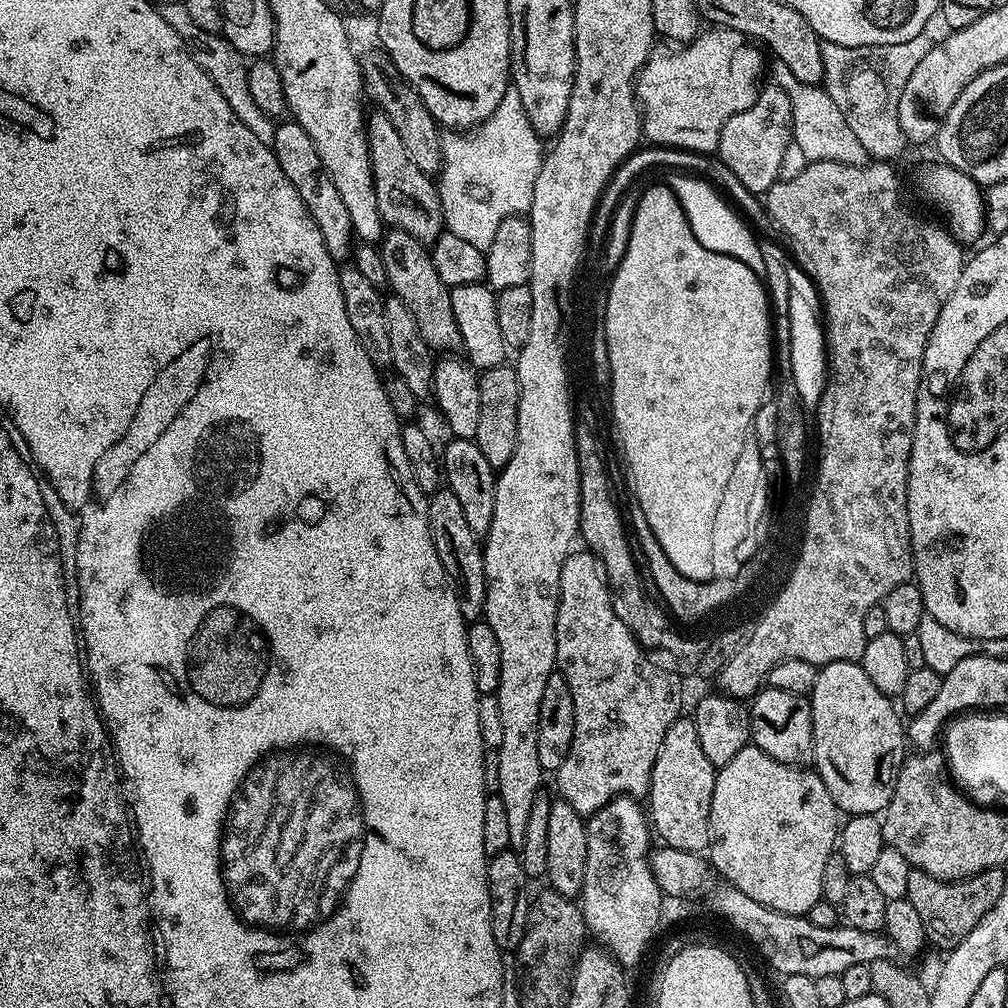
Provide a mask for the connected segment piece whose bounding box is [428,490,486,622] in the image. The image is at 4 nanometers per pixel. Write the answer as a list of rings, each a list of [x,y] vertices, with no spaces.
[[[447,490],[431,493],[428,501],[428,521],[430,522],[430,538],[434,538],[434,550],[438,550],[438,558],[442,562],[449,581],[456,587],[459,598],[458,610],[462,610],[462,618],[466,622],[476,622],[484,615],[484,599],[486,598],[486,581],[484,578],[484,549],[481,541],[470,530],[458,498]]]

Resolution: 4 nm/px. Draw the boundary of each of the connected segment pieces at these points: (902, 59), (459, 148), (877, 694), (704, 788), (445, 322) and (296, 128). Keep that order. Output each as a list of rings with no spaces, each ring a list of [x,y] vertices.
[[[927,31],[918,34],[918,38],[910,38],[910,42],[902,42],[901,44],[878,44],[875,42],[861,42],[858,46],[838,46],[838,42],[830,42],[825,40],[822,43],[822,68],[824,70],[824,79],[822,87],[825,92],[830,94],[830,98],[834,98],[834,102],[838,106],[838,110],[842,110],[842,118],[846,118],[846,122],[850,126],[850,130],[854,130],[854,135],[858,138],[858,142],[862,142],[866,154],[876,162],[896,162],[896,159],[904,152],[904,147],[909,147],[909,140],[902,130],[902,122],[898,122],[898,102],[902,98],[902,90],[906,90],[906,82],[910,82],[910,74],[914,74],[914,70],[918,67],[918,62],[922,62],[922,58],[926,58],[926,54],[930,54],[934,40]]]
[[[508,87],[498,110],[474,130],[448,130],[442,136],[444,161],[438,173],[445,229],[487,250],[504,220],[523,217],[532,209],[534,178],[542,159],[542,137],[530,126],[518,90]]]
[[[854,660],[823,665],[810,699],[814,768],[826,790],[830,790],[837,809],[848,816],[883,813],[906,759],[906,724],[900,721],[897,705],[866,678],[864,667]]]
[[[695,719],[674,721],[670,730],[666,730],[666,738],[662,738],[662,750],[658,750],[646,797],[651,827],[667,847],[699,853],[709,847],[712,839],[710,802],[714,798],[717,771],[698,742]]]
[[[389,227],[378,245],[382,258],[382,266],[386,266],[386,278],[391,291],[414,314],[414,322],[418,322],[418,330],[422,330],[422,338],[433,350],[440,354],[456,354],[463,349],[462,334],[458,334],[458,322],[454,322],[454,310],[450,307],[452,289],[438,278],[438,270],[434,270],[434,262],[429,245],[424,244],[414,234],[406,234],[406,230]]]
[[[295,122],[283,124],[277,123],[274,142],[270,145],[272,153],[278,158],[278,166],[282,166],[282,174],[290,178],[290,186],[298,190],[298,198],[310,210],[310,218],[314,218],[314,226],[322,233],[322,242],[326,242],[326,250],[330,250],[330,258],[337,262],[353,255],[354,237],[352,235],[352,223],[350,213],[342,203],[342,197],[338,195],[338,186],[330,182],[330,174],[322,166],[322,158],[318,158],[318,150],[314,150],[314,142],[306,130]]]

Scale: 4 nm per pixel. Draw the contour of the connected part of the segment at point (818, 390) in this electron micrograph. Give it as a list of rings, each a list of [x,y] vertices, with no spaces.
[[[788,262],[785,268],[789,282],[790,370],[793,371],[793,382],[798,388],[800,402],[805,409],[812,410],[822,398],[828,378],[826,328],[822,323],[822,301],[816,281],[805,274],[799,264]]]

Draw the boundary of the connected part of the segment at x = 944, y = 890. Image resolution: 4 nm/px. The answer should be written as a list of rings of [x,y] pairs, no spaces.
[[[991,868],[965,880],[939,880],[914,870],[906,885],[906,899],[914,910],[918,910],[918,918],[922,918],[922,926],[929,937],[955,942],[966,938],[966,934],[970,934],[970,930],[974,930],[974,926],[978,926],[978,922],[982,922],[982,918],[996,905],[1006,882],[1004,874],[1004,868]]]

